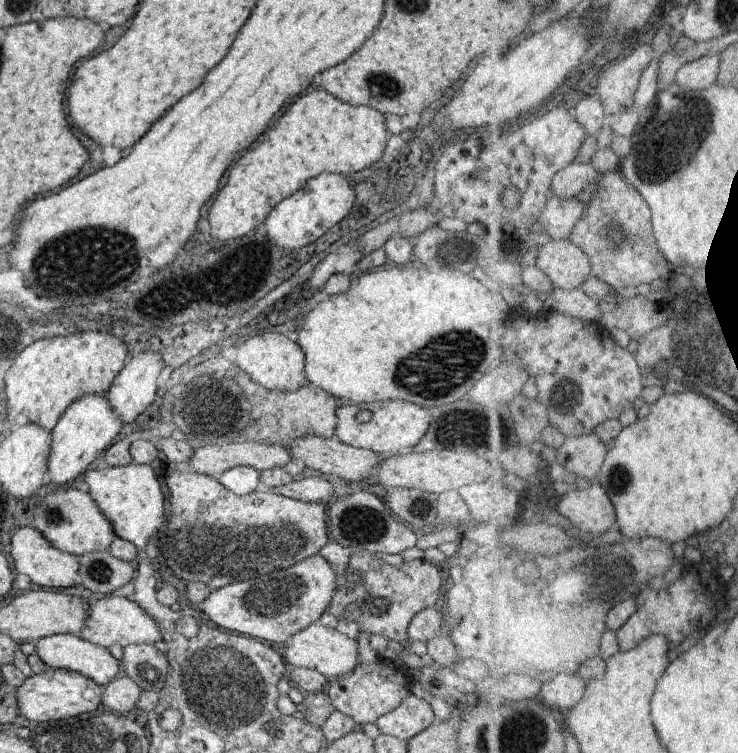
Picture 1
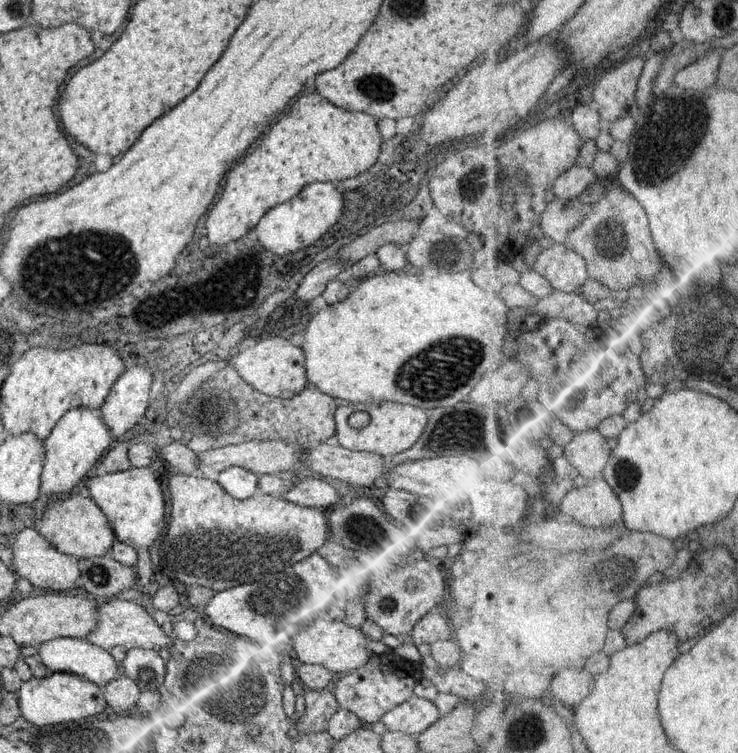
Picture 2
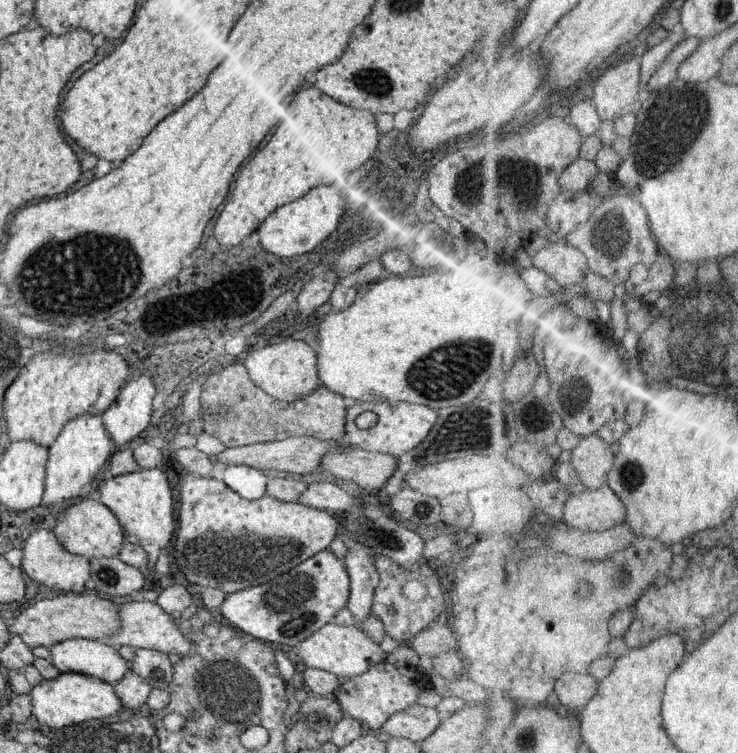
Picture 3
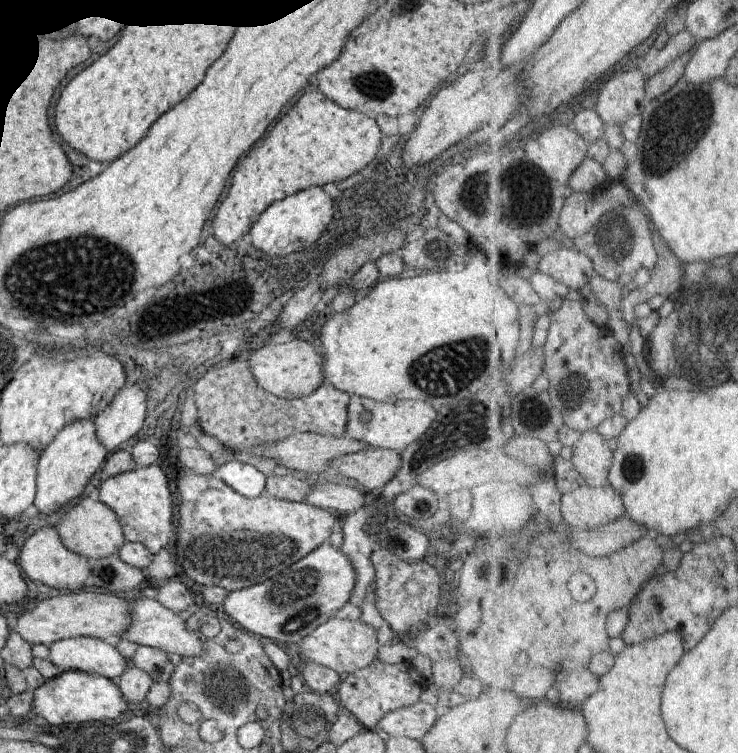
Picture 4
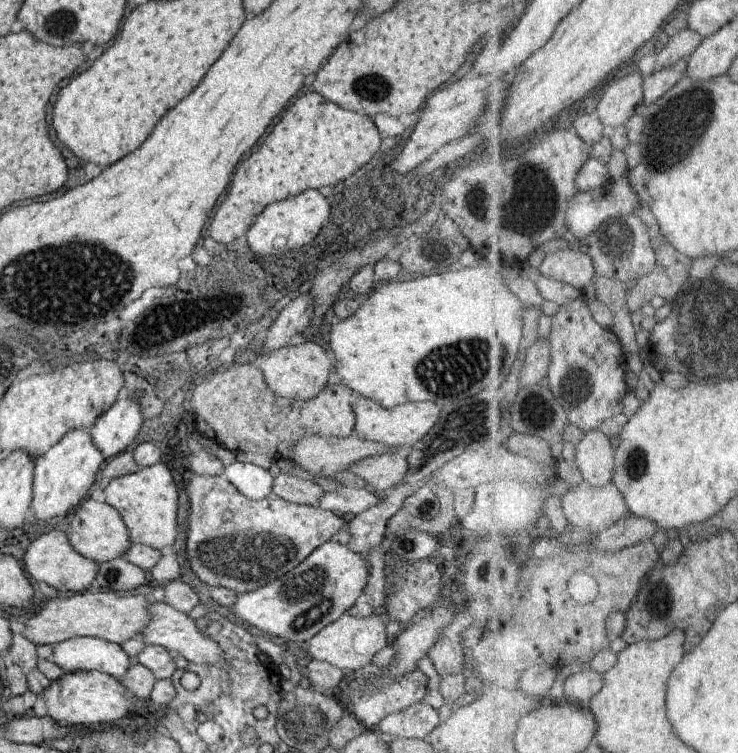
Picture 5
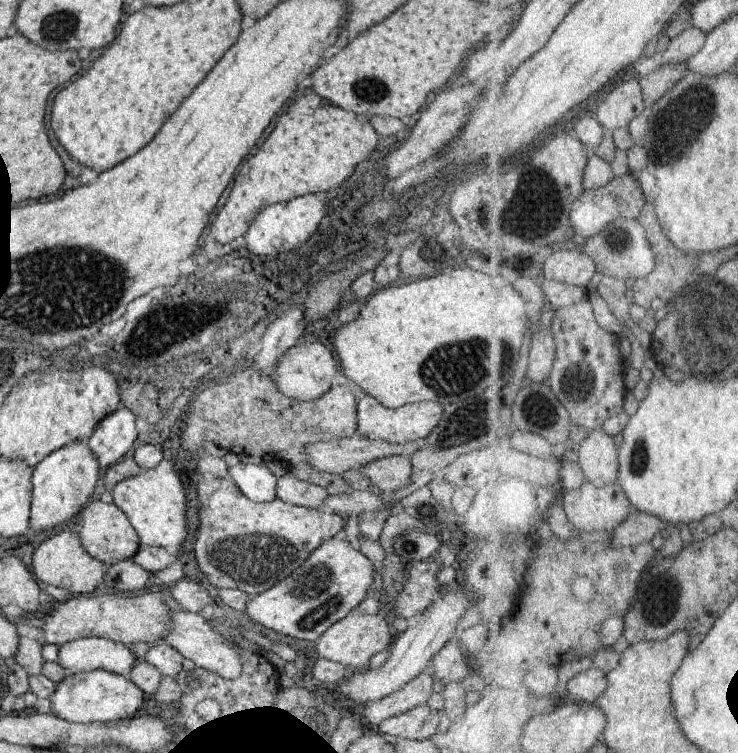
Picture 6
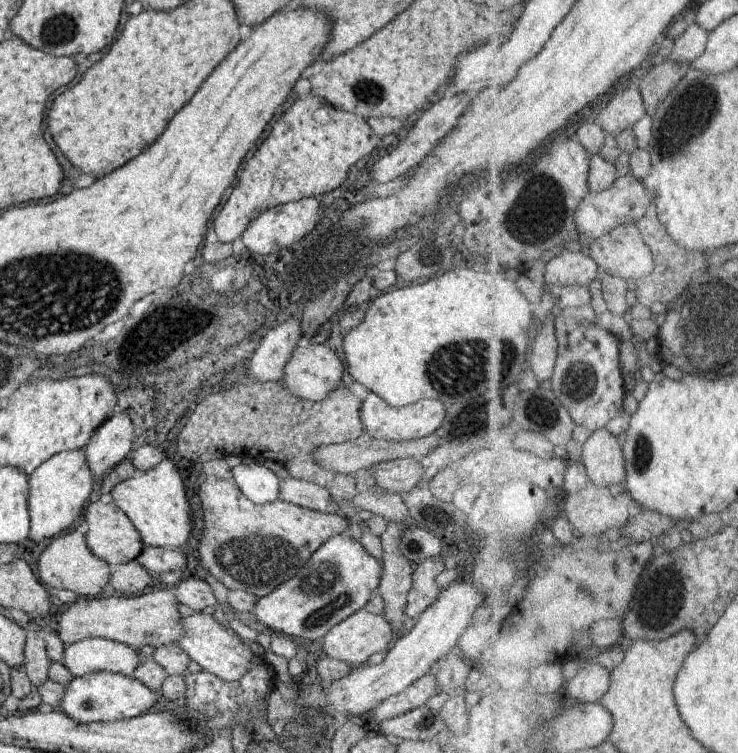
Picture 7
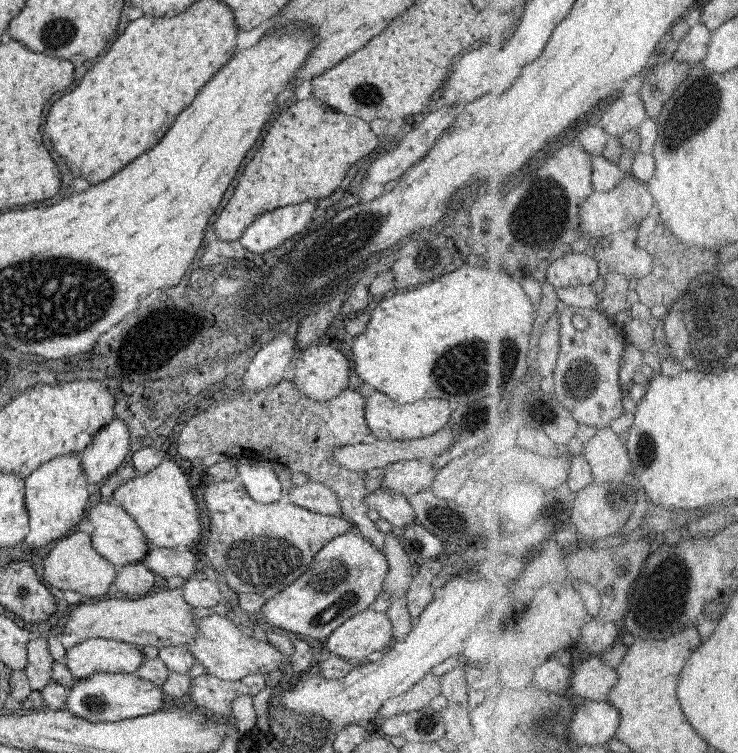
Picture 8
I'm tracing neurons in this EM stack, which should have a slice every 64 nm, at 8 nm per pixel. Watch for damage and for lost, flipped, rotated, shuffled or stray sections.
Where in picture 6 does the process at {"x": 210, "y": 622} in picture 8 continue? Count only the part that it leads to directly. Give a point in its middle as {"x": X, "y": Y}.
{"x": 191, "y": 634}

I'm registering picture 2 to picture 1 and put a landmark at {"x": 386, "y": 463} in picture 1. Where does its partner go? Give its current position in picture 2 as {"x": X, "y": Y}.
{"x": 383, "y": 466}

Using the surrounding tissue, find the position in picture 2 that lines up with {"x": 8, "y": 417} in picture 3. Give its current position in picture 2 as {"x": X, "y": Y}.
{"x": 1, "y": 417}

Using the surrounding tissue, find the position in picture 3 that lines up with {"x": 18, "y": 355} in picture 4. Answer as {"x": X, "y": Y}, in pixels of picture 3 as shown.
{"x": 22, "y": 358}

